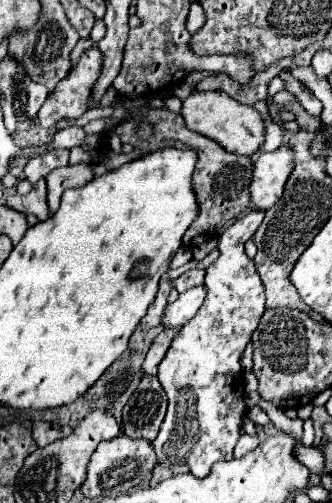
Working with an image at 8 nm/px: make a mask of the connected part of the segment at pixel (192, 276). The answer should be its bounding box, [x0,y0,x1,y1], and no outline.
[174,268,204,292]

